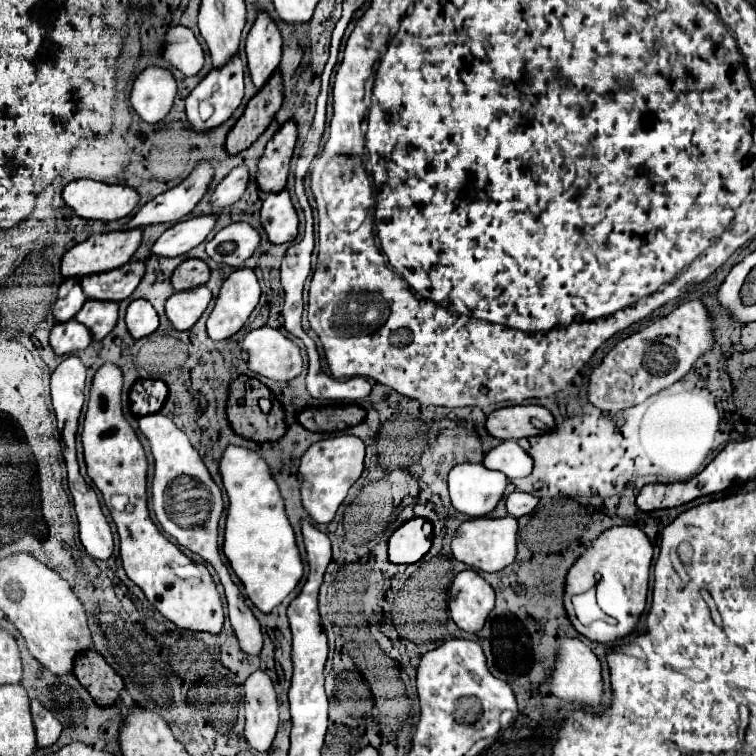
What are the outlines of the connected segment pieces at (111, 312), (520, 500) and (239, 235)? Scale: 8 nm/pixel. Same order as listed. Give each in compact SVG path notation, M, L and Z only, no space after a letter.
M87 301L75 319L89 329L95 341L101 341L117 323L117 305L113 305L113 301Z
M511 493L507 499L505 499L505 505L507 505L507 513L513 515L515 519L531 513L535 507L537 507L539 499L531 493Z
M231 223L207 243L207 255L221 265L241 267L257 249L259 239L249 223Z

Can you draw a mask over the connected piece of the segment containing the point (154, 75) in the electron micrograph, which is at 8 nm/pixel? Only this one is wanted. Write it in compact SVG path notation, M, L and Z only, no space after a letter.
M147 67L133 83L131 105L145 123L159 123L167 117L177 95L177 83L167 69Z

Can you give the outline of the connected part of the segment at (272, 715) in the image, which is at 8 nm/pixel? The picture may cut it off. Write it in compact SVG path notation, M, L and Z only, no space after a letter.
M255 671L245 681L245 739L257 751L269 751L277 725L279 703L271 679L263 671Z

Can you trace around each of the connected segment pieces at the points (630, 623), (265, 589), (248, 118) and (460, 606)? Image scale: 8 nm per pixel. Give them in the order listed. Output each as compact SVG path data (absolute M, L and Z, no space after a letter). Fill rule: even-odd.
M633 525L611 527L611 529L603 531L595 541L591 541L591 545L579 555L579 559L573 563L573 567L569 569L569 573L565 577L563 603L565 603L565 611L567 611L567 617L573 623L573 627L581 635L585 635L587 639L597 641L597 643L611 643L615 639L627 637L633 631L633 627L639 623L639 617L645 607L651 559L653 559L651 541L647 539L647 535L641 529L637 529ZM587 583L596 585L597 603L600 603L601 609L609 612L609 616L617 619L615 627L585 627L575 617L571 595L585 591Z
M237 445L225 449L219 461L219 473L229 497L223 553L253 605L261 613L271 613L303 577L303 563L295 533L285 515L279 487L271 477L267 463L255 451Z
M275 73L265 89L261 89L247 105L243 117L235 123L235 127L229 131L225 149L233 157L241 153L243 149L251 147L259 139L259 135L269 127L273 121L275 113L279 111L283 101L283 85L281 85L281 75Z
M465 569L453 579L449 595L449 613L455 625L467 633L483 629L485 619L495 605L493 587L473 569Z

